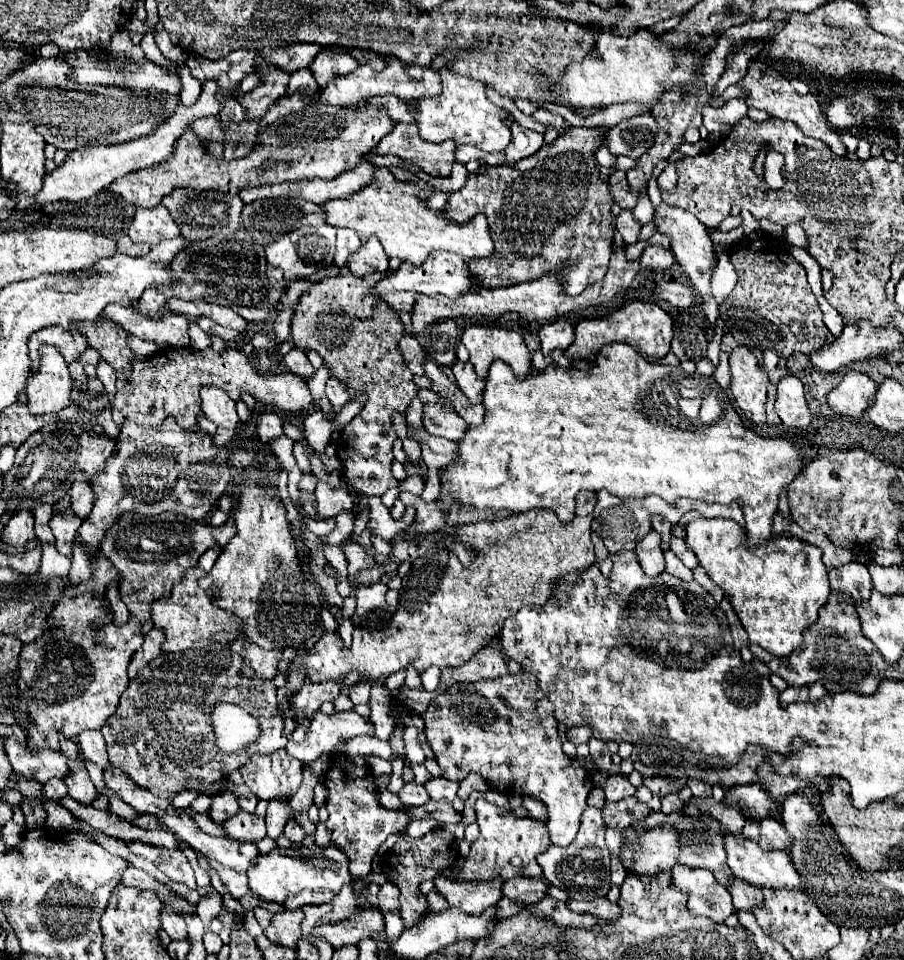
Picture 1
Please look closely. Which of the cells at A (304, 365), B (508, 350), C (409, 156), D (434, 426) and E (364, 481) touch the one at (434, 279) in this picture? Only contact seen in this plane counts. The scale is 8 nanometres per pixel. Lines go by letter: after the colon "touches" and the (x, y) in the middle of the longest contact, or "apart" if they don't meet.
A: apart
B: apart
C: apart
D: apart
E: touches (375, 285)

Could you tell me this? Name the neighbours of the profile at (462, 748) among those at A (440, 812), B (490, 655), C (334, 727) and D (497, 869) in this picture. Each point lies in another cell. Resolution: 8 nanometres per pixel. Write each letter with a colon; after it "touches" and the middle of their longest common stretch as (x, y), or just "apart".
A: apart
B: touches (491, 679)
C: apart
D: touches (548, 832)

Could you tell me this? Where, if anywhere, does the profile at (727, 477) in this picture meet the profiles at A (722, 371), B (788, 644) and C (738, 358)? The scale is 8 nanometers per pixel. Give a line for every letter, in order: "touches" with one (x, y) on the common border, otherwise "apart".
A: touches (719, 383)
B: touches (754, 545)
C: touches (732, 398)

